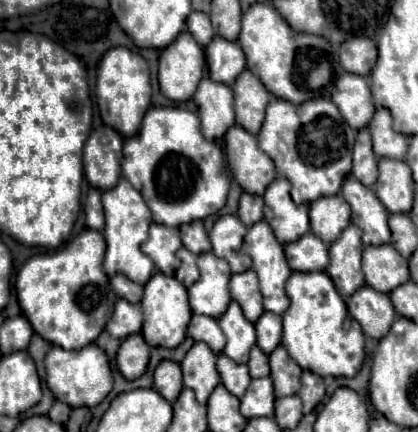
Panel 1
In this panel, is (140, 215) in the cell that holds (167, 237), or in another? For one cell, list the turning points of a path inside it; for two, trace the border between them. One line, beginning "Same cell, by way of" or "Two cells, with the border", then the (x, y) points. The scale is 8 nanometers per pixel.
Two cells, with the border (152, 222), (148, 238), (141, 246), (141, 250), (152, 259), (156, 271)

